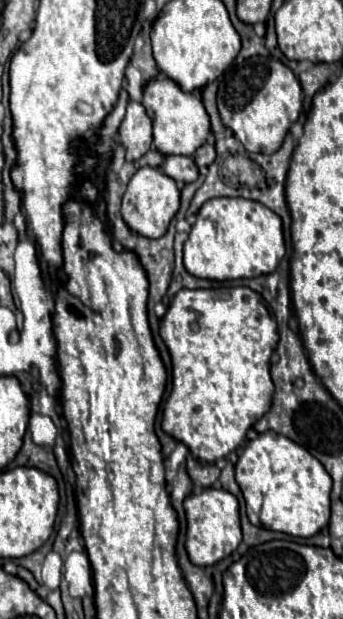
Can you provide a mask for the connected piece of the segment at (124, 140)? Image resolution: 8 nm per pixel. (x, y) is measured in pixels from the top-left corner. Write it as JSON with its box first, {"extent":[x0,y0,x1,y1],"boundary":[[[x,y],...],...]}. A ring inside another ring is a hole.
{"extent":[119,102,153,160],"boundary":[[[129,102],[127,114],[119,126],[121,144],[125,146],[125,160],[139,160],[153,144],[151,136],[151,118],[147,116],[143,104]]]}

